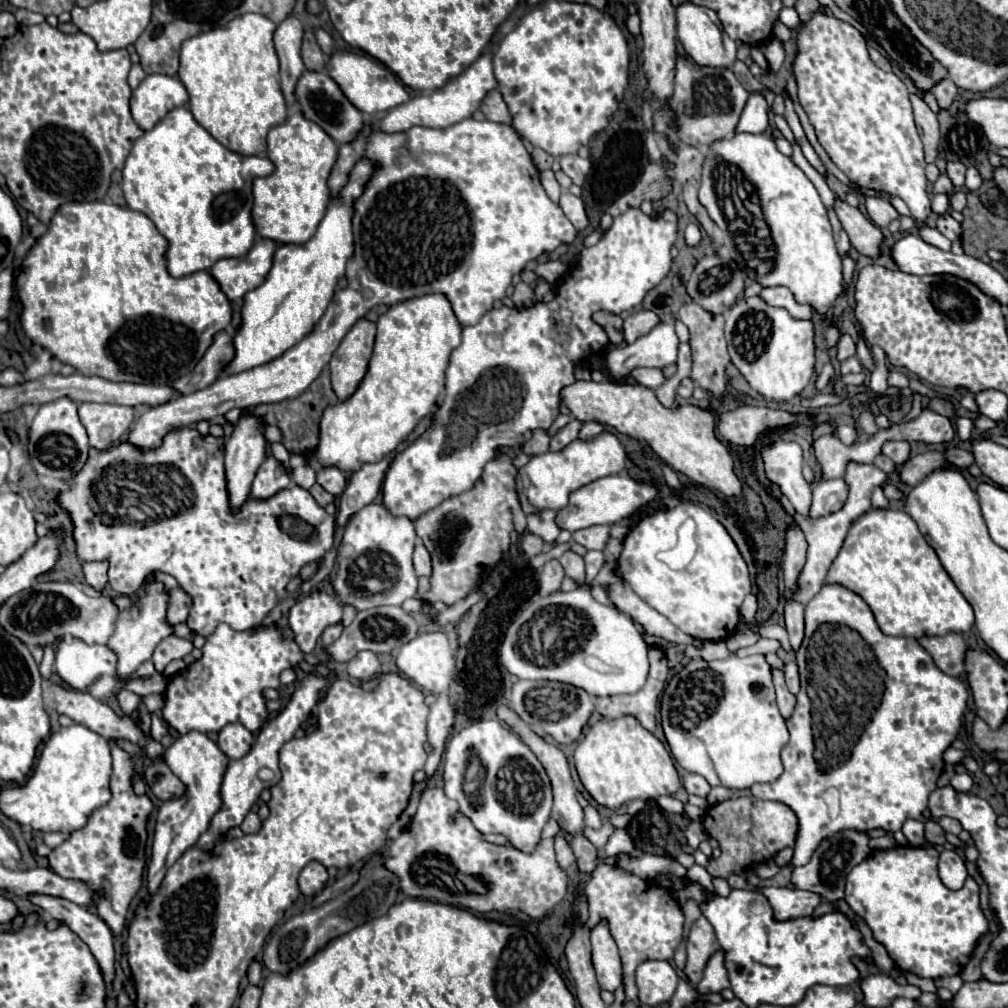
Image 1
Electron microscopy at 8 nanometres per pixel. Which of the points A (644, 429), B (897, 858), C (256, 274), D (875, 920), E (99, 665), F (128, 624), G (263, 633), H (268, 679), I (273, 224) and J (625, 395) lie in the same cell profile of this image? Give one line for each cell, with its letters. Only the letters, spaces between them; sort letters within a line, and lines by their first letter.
A J
B D
C
E
F
G H
I

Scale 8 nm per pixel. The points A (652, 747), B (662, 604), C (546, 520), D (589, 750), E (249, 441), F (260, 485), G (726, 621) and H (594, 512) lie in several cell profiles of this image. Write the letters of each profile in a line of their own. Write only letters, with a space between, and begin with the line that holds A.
A D
B G
C
E
F
H

